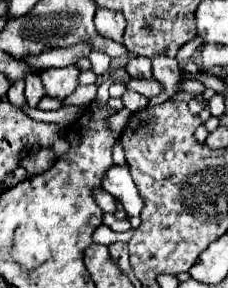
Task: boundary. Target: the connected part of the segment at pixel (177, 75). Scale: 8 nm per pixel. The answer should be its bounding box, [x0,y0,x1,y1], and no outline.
[148,55,182,107]

